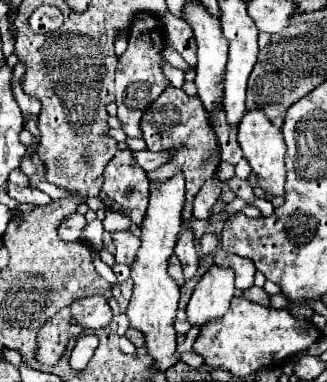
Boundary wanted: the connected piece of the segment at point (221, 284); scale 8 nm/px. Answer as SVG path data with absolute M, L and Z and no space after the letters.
M211 266L197 282L193 296L187 304L189 322L203 326L209 320L221 318L229 310L229 302L233 296L233 270Z

